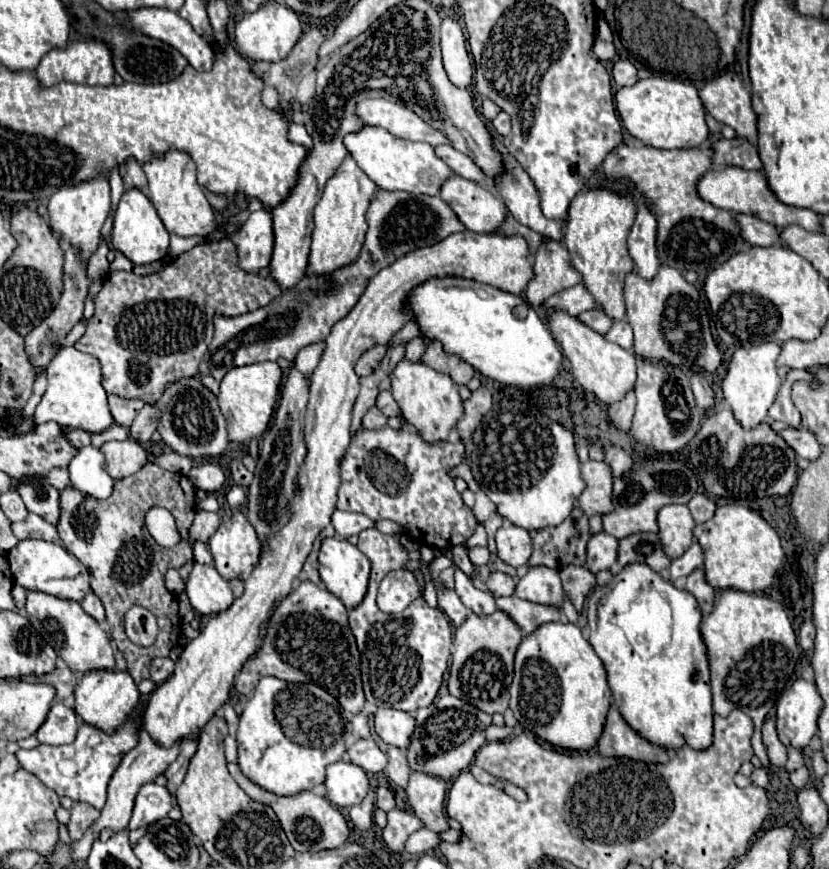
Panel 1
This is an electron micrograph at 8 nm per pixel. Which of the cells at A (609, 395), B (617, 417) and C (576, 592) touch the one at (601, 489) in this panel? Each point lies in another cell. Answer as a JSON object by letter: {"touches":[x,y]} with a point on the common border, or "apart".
{"A":"apart","B":"apart","C":"apart"}

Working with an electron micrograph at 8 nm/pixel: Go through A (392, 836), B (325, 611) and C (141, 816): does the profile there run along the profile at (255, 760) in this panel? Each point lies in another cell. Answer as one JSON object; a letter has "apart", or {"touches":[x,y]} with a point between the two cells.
{"A":"apart","B":{"touches":[295,682]},"C":"apart"}

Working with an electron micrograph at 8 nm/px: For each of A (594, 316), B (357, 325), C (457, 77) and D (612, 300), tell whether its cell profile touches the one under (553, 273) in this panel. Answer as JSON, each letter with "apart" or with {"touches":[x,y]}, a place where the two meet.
{"A":"apart","B":{"touches":[530,278]},"C":"apart","D":{"touches":[571,260]}}

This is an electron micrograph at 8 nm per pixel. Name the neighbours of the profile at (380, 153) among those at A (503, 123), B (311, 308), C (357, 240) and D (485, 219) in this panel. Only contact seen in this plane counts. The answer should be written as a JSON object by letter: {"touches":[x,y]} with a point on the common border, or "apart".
{"A":"apart","B":{"touches":[407,192]},"C":{"touches":[363,171]},"D":{"touches":[444,183]}}

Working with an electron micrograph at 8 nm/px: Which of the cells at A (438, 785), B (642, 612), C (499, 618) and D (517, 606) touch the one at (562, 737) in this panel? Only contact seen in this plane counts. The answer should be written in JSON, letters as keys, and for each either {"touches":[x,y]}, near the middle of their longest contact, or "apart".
{"A":"apart","B":{"touches":[603,664]},"C":{"touches":[513,671]},"D":{"touches":[542,623]}}

